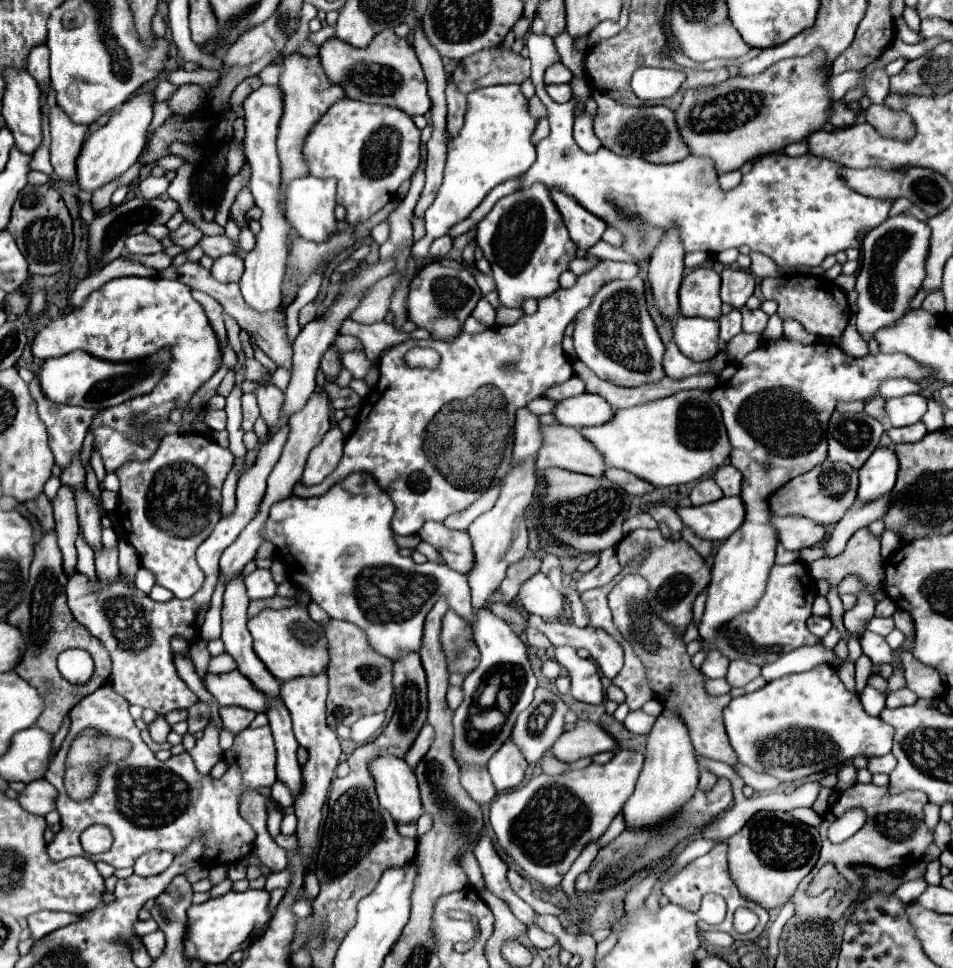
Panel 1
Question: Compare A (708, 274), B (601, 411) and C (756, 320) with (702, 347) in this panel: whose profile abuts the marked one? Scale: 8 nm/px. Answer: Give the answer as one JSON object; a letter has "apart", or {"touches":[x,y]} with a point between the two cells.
{"A":{"touches":[698,316]},"B":"apart","C":"apart"}

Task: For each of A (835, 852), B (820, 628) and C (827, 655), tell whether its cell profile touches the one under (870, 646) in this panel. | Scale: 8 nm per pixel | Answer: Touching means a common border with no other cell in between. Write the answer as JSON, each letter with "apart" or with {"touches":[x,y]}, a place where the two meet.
{"A":"apart","B":"apart","C":"apart"}

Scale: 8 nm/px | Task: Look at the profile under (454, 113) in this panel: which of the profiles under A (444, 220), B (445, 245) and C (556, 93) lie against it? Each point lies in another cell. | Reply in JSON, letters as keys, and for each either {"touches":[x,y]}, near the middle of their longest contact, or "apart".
{"A":{"touches":[463,118]},"B":"apart","C":"apart"}

